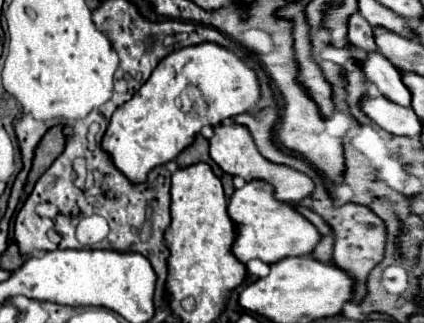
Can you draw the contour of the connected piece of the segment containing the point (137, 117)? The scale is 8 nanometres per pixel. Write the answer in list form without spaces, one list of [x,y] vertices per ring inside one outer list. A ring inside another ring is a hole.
[[[211,41],[183,47],[169,53],[155,67],[147,83],[133,95],[133,99],[113,113],[101,145],[121,173],[125,173],[131,181],[145,181],[153,167],[175,159],[185,147],[189,147],[203,125],[215,127],[225,117],[247,113],[257,105],[259,97],[261,89],[255,71],[233,51]],[[189,83],[197,85],[209,101],[205,119],[199,115],[185,115],[175,107],[175,97]]]

